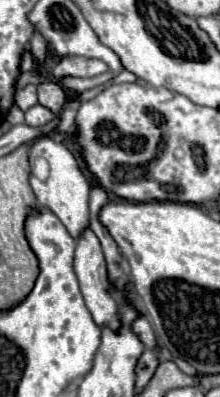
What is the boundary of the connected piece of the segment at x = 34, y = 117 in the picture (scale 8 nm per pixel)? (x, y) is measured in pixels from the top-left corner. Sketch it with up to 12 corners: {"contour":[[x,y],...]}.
{"contour":[[42,104],[26,110],[26,124],[44,126],[56,118]]}

